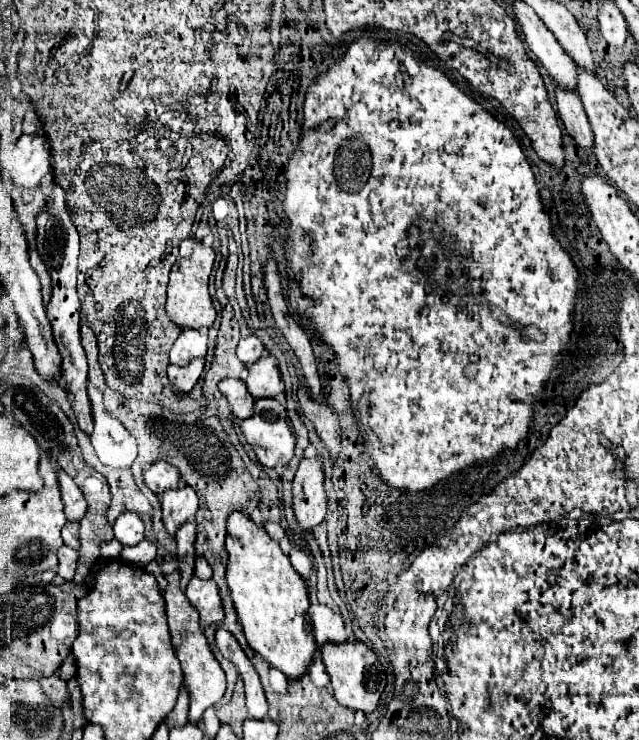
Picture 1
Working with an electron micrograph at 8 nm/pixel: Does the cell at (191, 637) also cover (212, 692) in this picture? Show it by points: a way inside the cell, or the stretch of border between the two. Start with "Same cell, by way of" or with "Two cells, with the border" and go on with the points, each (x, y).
Same cell, by way of (216, 675)

